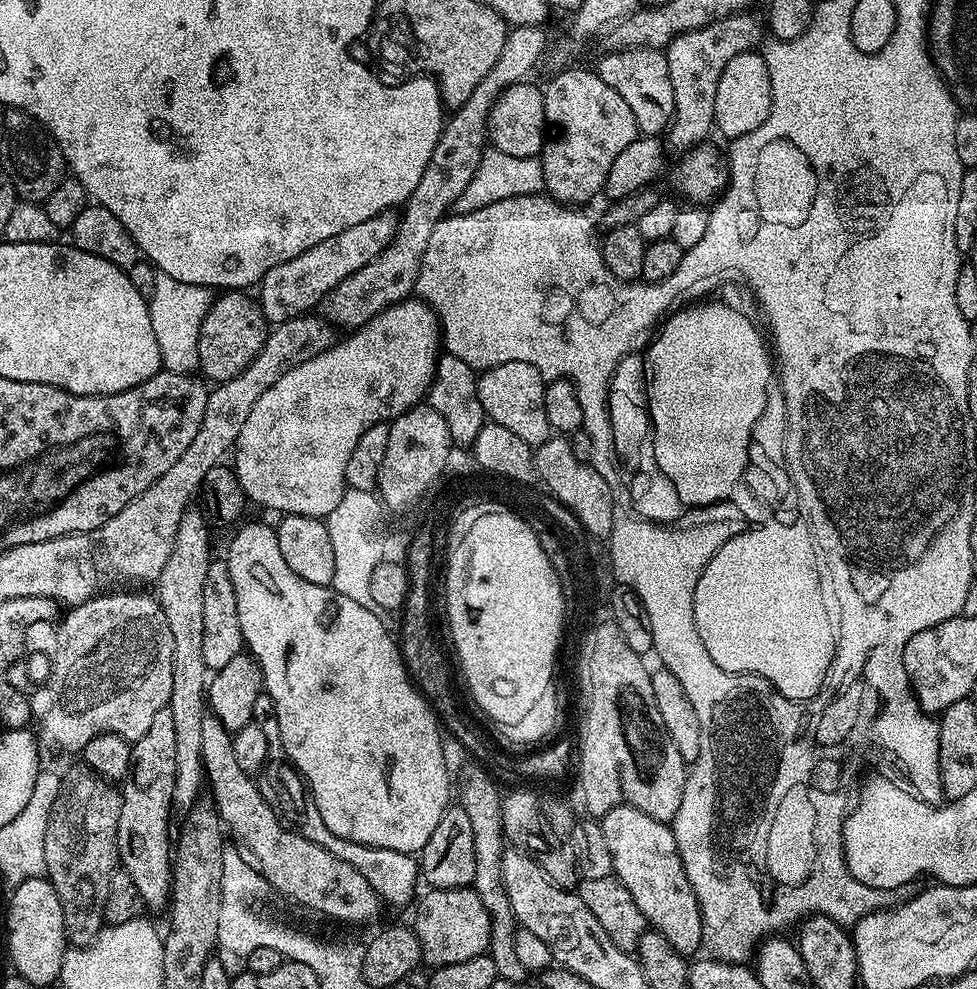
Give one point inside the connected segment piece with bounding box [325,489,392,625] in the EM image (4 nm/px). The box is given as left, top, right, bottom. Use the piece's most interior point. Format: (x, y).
(354, 524)

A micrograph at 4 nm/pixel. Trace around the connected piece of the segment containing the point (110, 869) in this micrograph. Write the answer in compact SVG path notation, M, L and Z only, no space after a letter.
M91 770L76 772L63 781L58 798L50 810L46 826L46 878L62 902L64 934L73 945L91 944L105 927L104 907L112 889L112 879L120 864L118 818L122 792L115 783L103 780Z

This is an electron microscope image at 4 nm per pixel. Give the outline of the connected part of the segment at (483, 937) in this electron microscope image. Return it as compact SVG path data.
M429 887L427 891L424 897L419 897L420 905L419 900L415 905L414 931L420 943L423 963L438 969L485 955L492 937L492 919L482 904L482 898L478 898L475 887Z

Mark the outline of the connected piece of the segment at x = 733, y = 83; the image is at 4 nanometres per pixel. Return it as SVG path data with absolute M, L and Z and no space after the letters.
M759 51L734 54L734 58L726 62L722 78L718 78L712 109L715 131L728 136L729 141L750 134L750 130L758 130L758 126L762 126L772 109L772 83L764 57Z

